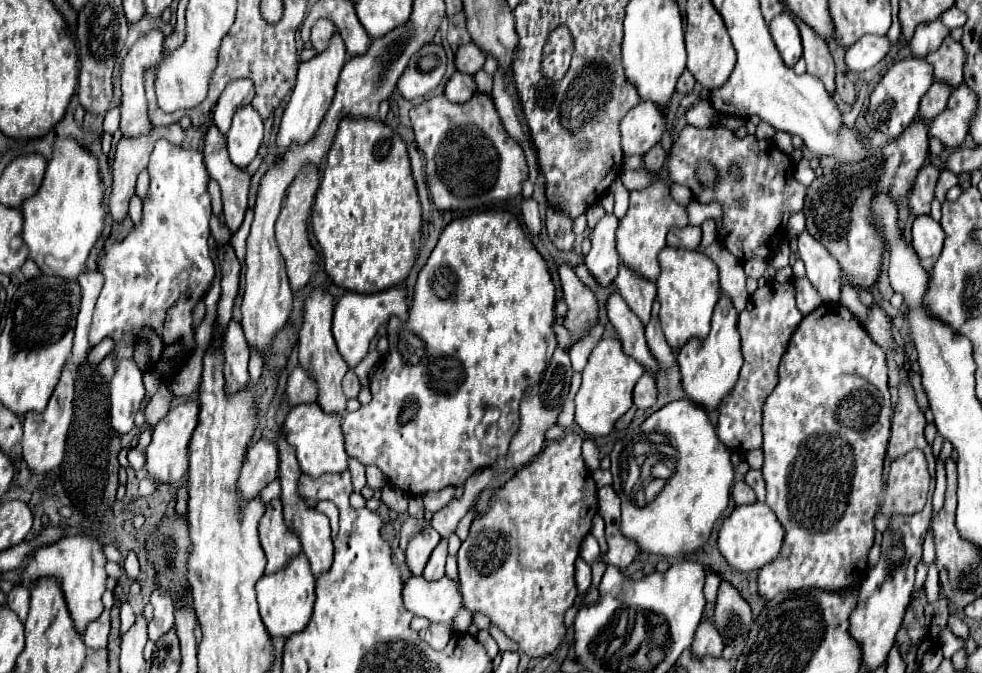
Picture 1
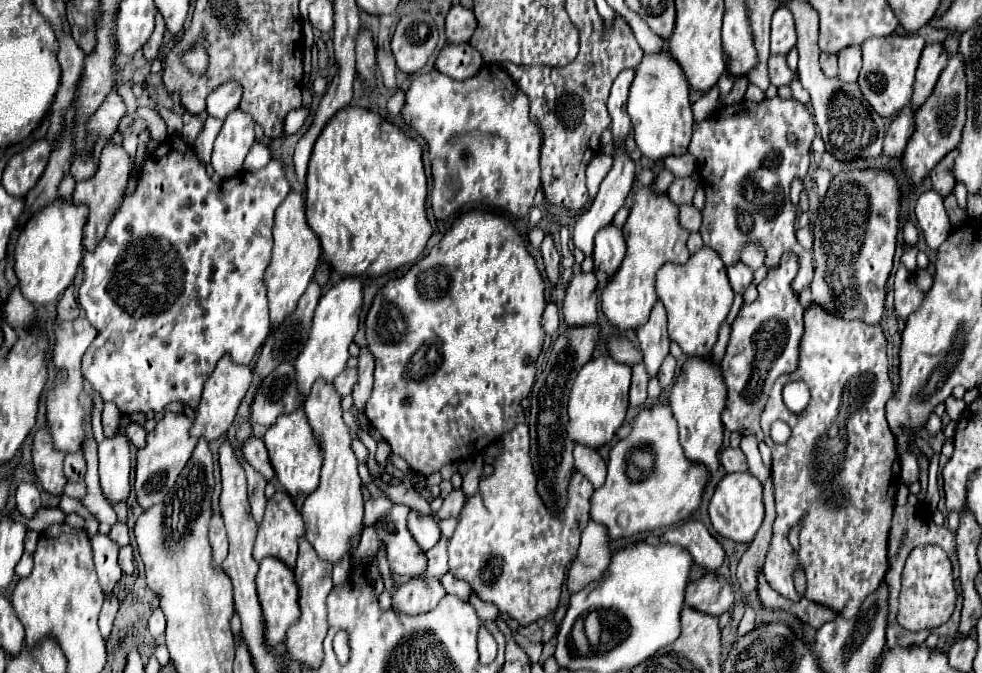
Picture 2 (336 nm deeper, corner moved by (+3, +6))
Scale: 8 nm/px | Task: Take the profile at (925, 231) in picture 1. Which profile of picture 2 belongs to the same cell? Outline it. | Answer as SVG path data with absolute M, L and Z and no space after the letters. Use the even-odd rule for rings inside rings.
M934 190L924 192L916 202L918 226L922 228L924 240L930 248L938 248L952 232L952 226L948 222L942 202L944 202L944 198Z

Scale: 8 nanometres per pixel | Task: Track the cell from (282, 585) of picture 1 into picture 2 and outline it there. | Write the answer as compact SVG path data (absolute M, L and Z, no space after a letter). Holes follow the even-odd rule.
M264 558L260 562L260 570L256 574L256 586L258 586L258 598L264 614L264 628L266 628L266 644L270 648L278 646L284 642L286 630L300 618L300 608L298 608L298 586L294 580L294 572L276 558Z

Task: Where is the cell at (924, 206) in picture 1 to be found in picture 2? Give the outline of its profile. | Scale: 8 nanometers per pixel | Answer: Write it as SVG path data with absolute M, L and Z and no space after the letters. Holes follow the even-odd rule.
M952 150L950 154L946 154L942 158L942 162L930 172L930 178L932 178L932 184L934 184L934 190L940 194L940 196L948 196L952 190L954 190L954 176L952 176L952 166L954 166L954 160L958 156L958 150Z

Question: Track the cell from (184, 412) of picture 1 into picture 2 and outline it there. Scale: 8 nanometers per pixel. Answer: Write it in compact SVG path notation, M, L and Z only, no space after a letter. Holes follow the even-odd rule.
M166 412L164 418L156 424L156 428L148 434L146 446L138 450L134 488L136 488L136 500L144 510L156 506L160 500L164 500L164 496L168 496L178 474L182 472L188 458L192 456L192 450L198 438L190 436L190 426L192 426L192 420L186 418L184 414Z

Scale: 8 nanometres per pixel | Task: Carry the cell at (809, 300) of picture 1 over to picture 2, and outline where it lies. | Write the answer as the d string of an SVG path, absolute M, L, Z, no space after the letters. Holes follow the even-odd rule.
M780 96L764 98L762 102L742 100L736 104L722 106L720 112L710 116L708 120L694 122L694 136L690 142L688 152L696 156L698 170L702 174L702 186L706 188L706 206L702 210L702 226L700 234L704 246L716 250L726 266L740 262L740 252L748 242L760 244L766 252L764 266L768 270L780 264L782 254L796 254L798 256L798 273L791 286L796 294L808 287L814 274L814 258L812 252L802 248L794 236L794 222L798 216L798 206L790 200L790 182L794 176L804 178L810 166L810 144L816 136L816 124L808 114L806 106L794 98L784 100ZM794 132L798 136L798 146L788 144L788 134Z

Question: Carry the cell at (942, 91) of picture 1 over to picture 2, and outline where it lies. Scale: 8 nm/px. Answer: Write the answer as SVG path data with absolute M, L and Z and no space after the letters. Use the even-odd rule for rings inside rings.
M906 106L890 124L886 138L884 138L884 156L890 158L900 158L910 136L912 136L912 124L914 124L914 112L910 106Z

